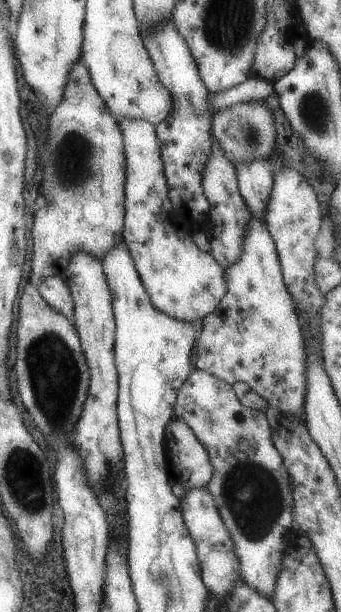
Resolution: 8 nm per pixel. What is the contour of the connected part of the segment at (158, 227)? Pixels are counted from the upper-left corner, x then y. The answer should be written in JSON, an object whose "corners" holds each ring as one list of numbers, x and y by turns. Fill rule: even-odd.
{"corners":[[122,118,117,124,125,159,124,217,121,240,126,244,138,279,150,305,175,320,190,323,211,312,226,291,224,274,209,253,203,253,175,222,175,210,167,196,155,125]]}

